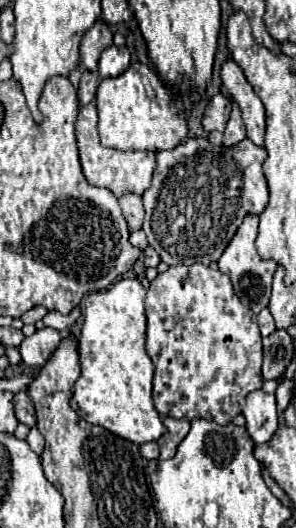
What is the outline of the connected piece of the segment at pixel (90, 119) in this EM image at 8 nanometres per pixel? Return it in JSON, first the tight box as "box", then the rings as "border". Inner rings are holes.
{"box":[77,104,155,198],"border":[[[95,104],[81,106],[79,118],[77,118],[77,146],[79,146],[79,158],[83,166],[83,174],[91,186],[103,186],[111,190],[117,198],[123,194],[137,194],[141,196],[151,186],[151,176],[155,170],[155,152],[121,152],[113,148],[103,148],[99,144],[97,136],[97,108]]]}

